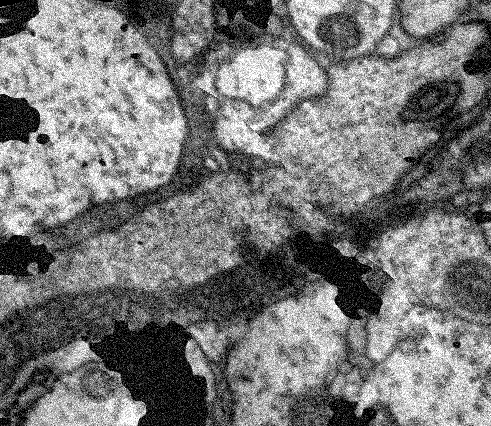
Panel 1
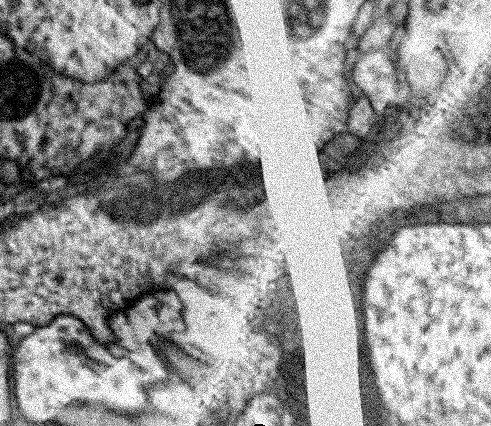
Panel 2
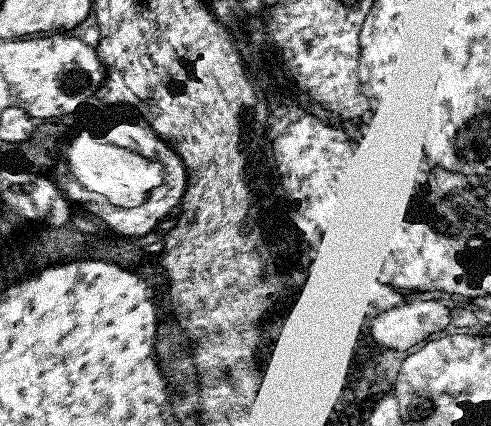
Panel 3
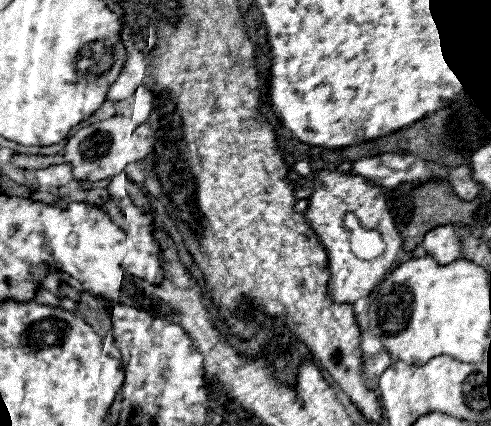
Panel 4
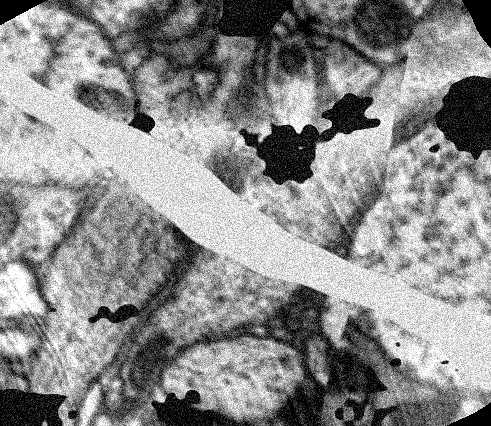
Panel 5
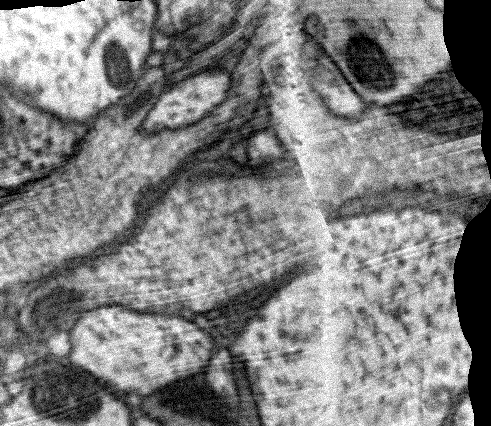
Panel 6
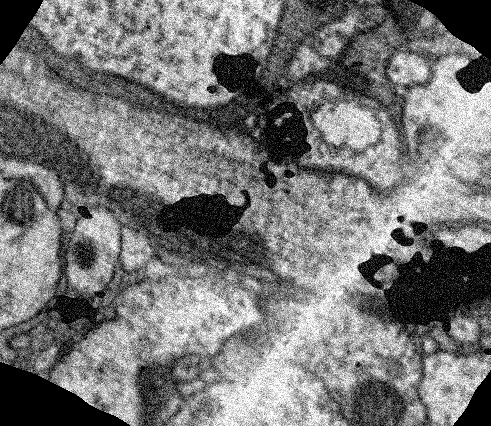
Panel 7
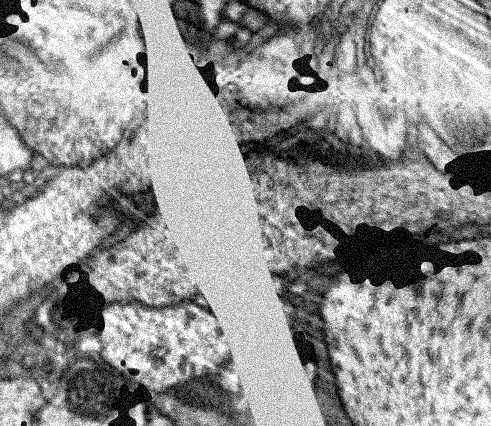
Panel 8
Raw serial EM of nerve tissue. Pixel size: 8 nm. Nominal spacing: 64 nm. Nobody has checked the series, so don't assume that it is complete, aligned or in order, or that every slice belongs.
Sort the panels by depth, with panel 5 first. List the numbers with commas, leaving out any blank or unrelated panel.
5, 6, 8, 4, 7, 1, 3, 2

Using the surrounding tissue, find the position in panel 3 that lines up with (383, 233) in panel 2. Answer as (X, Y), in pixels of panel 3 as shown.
(147, 275)

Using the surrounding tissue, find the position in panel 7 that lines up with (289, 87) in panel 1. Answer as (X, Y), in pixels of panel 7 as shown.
(361, 156)

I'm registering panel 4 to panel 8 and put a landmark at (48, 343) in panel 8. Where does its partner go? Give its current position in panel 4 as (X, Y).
(356, 363)

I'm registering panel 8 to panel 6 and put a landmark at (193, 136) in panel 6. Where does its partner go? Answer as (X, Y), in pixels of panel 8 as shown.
(300, 108)

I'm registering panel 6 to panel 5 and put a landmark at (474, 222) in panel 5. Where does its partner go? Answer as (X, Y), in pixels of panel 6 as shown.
(347, 358)

